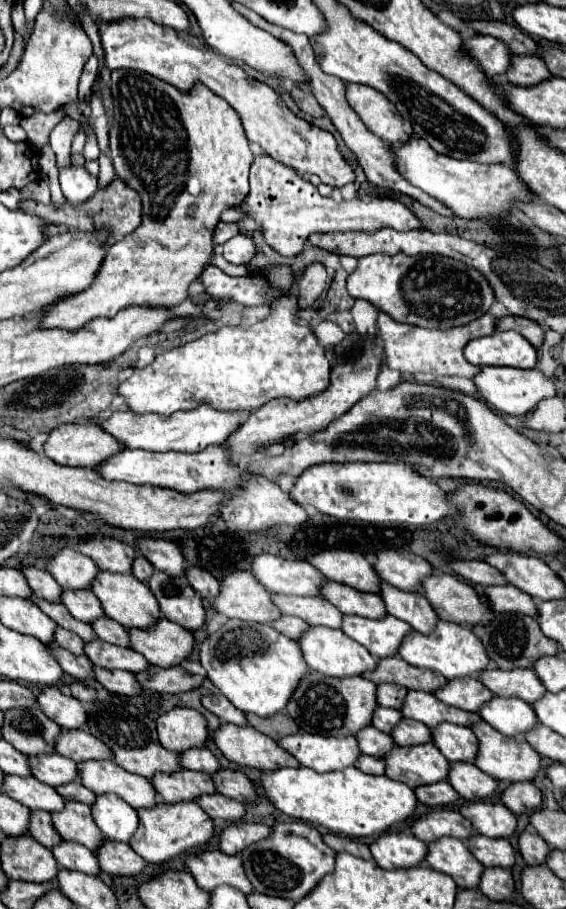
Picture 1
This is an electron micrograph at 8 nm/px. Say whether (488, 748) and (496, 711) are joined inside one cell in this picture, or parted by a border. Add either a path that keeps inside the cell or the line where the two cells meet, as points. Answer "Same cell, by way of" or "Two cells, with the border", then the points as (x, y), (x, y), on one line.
Two cells, with the border (483, 721), (486, 721), (491, 727), (494, 727), (507, 737), (514, 737), (515, 739), (525, 738)

